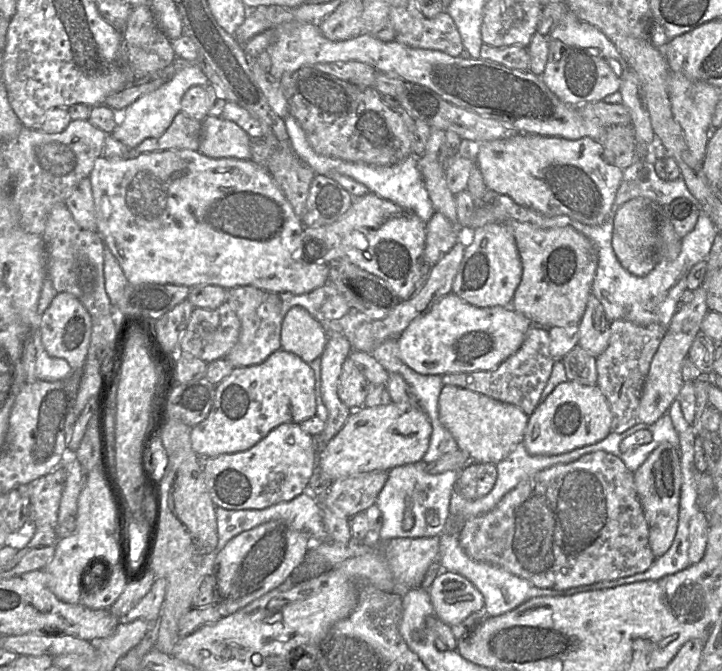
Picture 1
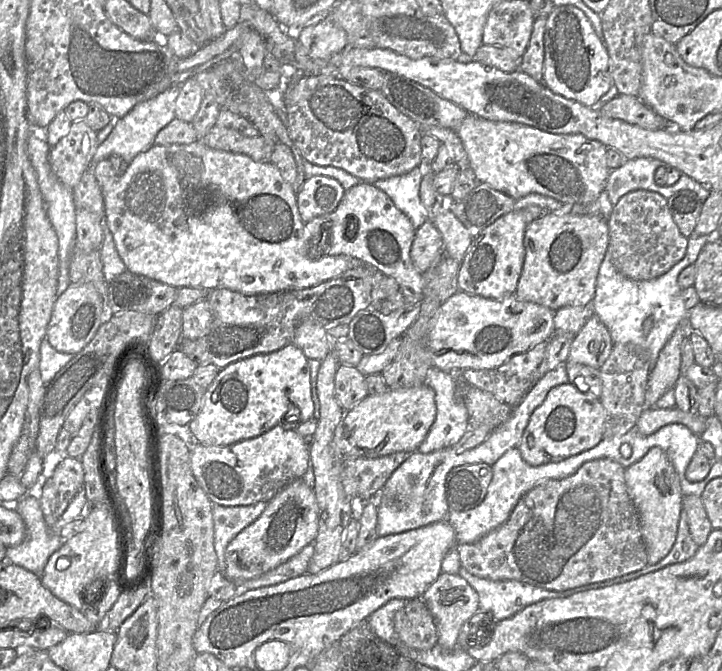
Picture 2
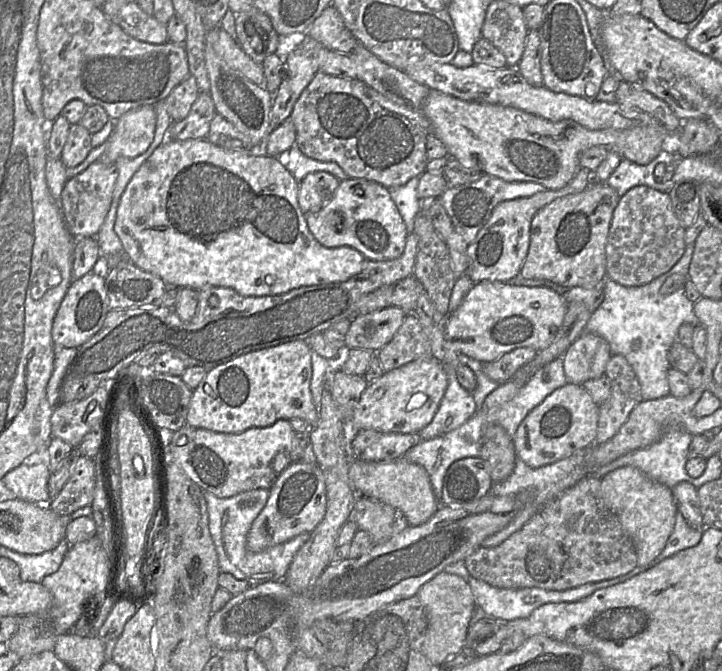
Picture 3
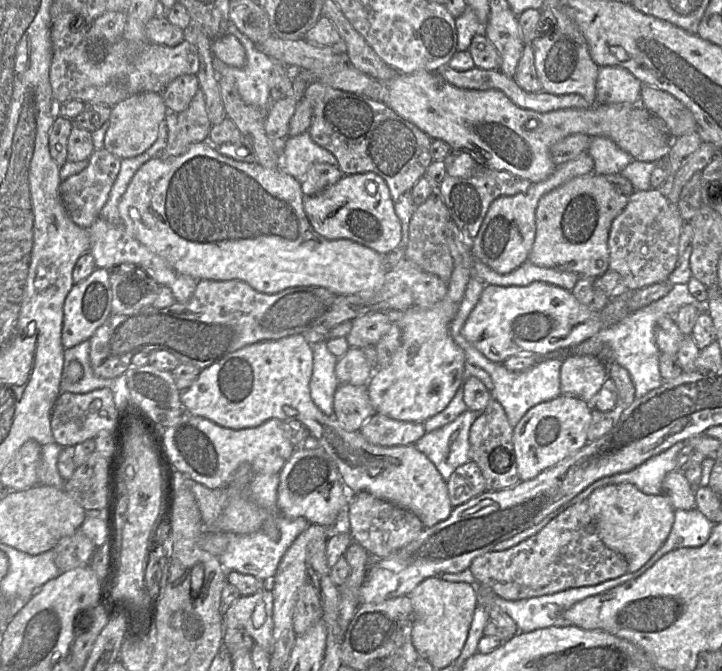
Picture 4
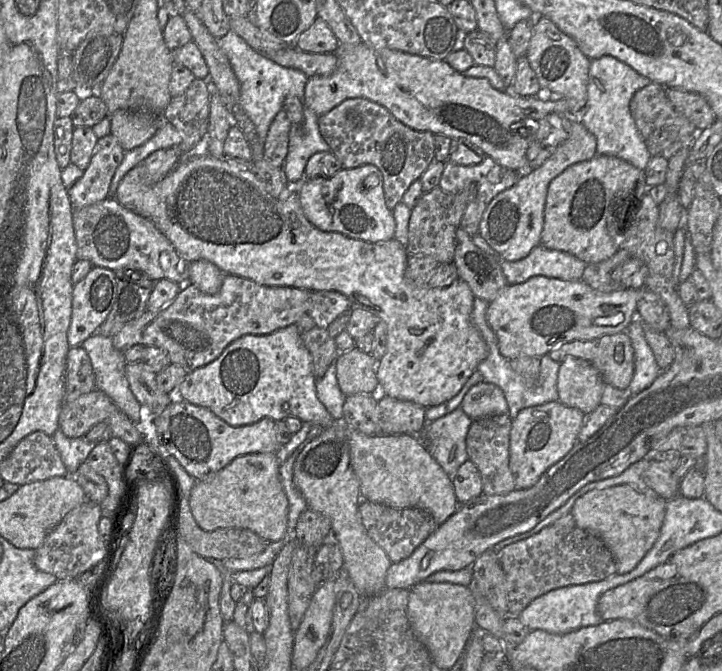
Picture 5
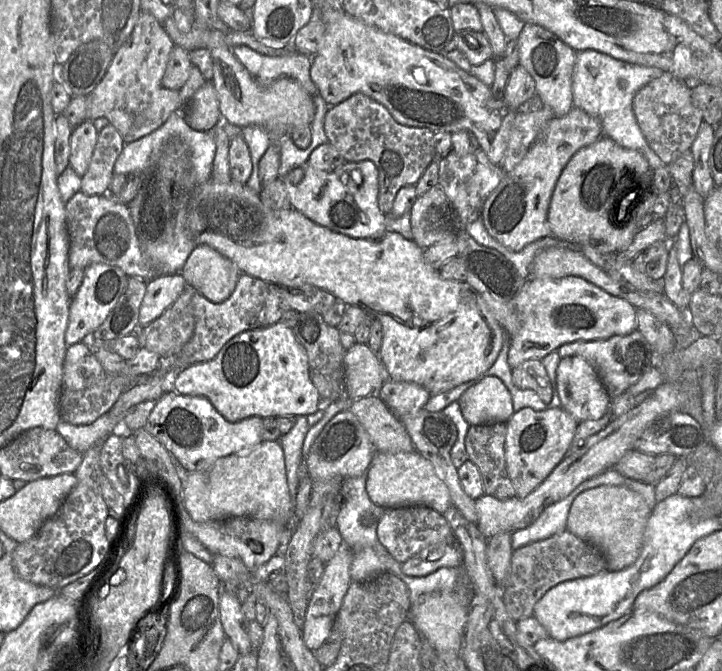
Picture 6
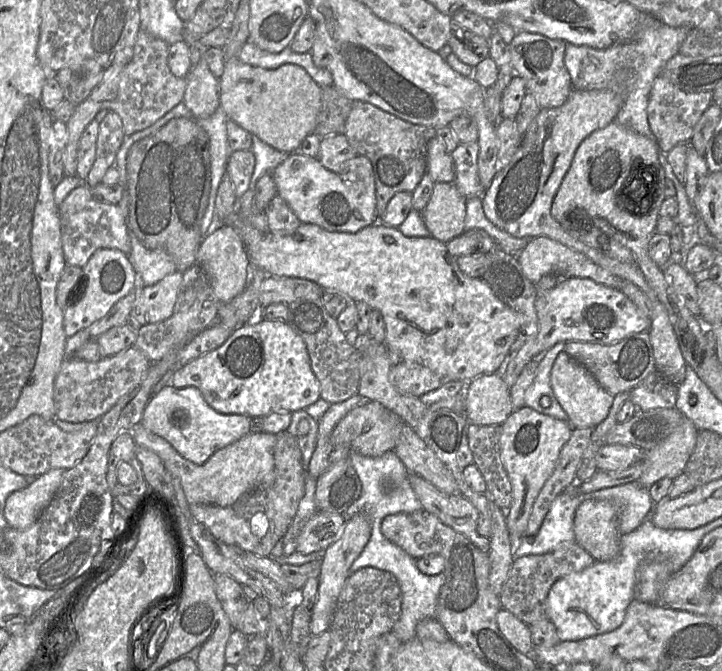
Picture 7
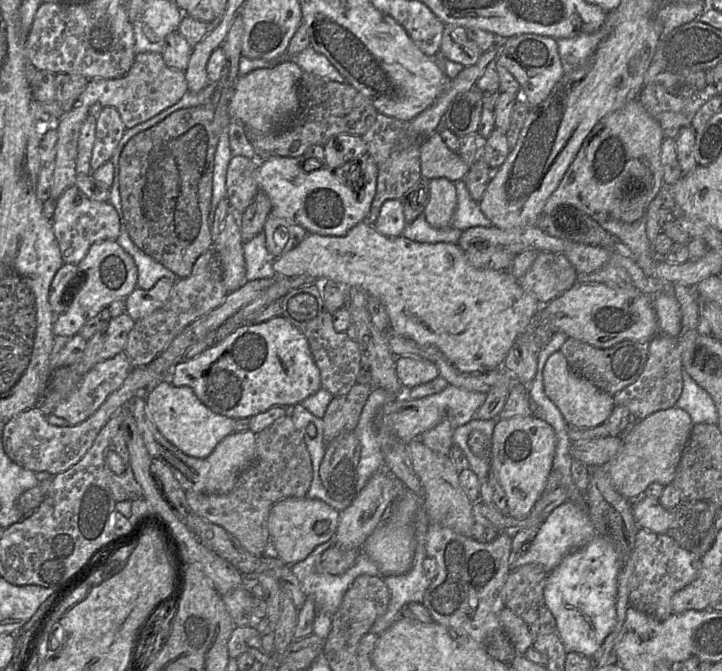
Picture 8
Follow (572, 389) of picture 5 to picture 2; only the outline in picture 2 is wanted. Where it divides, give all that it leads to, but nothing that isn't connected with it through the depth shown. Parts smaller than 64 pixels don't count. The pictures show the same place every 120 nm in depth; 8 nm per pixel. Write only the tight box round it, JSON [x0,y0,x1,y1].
[568,314,613,369]

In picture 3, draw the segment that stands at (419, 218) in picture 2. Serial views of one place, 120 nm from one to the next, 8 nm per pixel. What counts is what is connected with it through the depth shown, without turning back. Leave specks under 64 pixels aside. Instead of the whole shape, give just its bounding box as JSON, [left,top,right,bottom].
[388,177,422,234]

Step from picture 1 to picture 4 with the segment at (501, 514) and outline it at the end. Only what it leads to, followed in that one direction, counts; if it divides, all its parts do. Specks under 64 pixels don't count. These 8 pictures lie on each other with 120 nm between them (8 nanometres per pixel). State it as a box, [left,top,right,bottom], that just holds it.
[469,499,627,601]

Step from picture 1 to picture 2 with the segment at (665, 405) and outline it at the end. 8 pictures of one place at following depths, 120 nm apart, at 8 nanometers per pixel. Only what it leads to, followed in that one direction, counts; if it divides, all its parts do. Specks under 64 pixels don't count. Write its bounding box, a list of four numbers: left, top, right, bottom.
[645,315,689,407]

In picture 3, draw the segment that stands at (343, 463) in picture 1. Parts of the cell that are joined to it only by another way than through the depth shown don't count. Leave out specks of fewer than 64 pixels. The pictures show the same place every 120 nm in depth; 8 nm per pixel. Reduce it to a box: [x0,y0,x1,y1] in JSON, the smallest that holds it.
[353,356,447,433]

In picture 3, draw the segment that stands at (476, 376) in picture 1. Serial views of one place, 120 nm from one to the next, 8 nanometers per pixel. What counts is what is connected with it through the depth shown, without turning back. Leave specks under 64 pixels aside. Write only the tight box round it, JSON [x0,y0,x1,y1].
[482,347,537,384]

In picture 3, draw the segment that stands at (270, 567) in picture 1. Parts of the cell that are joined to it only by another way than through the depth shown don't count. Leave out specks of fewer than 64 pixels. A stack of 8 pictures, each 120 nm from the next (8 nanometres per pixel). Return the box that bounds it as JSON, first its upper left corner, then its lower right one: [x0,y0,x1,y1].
[247,461,327,552]

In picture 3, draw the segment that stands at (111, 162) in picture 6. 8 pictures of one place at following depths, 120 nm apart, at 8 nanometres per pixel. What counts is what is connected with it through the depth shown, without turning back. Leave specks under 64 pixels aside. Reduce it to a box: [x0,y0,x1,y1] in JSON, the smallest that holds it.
[60,161,117,238]

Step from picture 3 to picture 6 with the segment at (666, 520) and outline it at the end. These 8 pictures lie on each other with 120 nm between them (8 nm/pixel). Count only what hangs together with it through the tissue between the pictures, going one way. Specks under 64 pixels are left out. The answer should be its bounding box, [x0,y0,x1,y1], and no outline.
[567,486,651,571]

